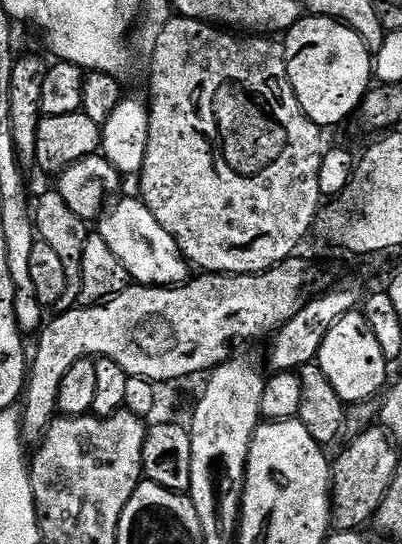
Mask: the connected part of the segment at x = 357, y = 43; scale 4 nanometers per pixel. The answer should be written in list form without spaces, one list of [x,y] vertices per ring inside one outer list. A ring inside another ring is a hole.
[[[303,17],[285,32],[284,46],[296,101],[314,124],[329,129],[361,108],[362,98],[372,87],[372,53],[355,31],[337,19]]]

